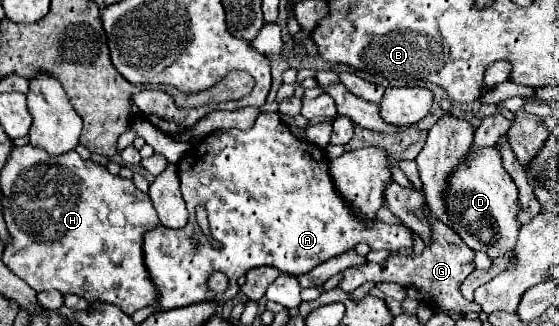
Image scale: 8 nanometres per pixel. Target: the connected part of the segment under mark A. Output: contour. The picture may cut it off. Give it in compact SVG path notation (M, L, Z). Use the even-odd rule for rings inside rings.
M260 112L254 126L248 130L230 128L210 132L182 156L182 160L178 162L178 176L186 208L190 212L188 224L180 230L158 226L156 230L144 234L146 268L160 292L158 306L162 310L200 302L230 302L240 290L240 287L235 287L236 280L256 266L274 266L280 272L300 276L304 272L310 272L310 268L316 268L318 264L330 260L332 256L340 256L342 252L352 250L360 242L366 242L372 250L390 252L414 246L414 234L408 226L384 224L376 218L362 220L358 214L354 214L352 206L338 194L334 186L326 152L306 140L294 138L288 126L280 122L276 112ZM198 206L204 206L208 212L210 236L204 236L202 228L196 222ZM210 238L218 240L222 246L214 248ZM192 240L198 242L198 248L192 246ZM212 270L220 270L228 276L229 284L224 294L214 294L208 290L206 280Z

